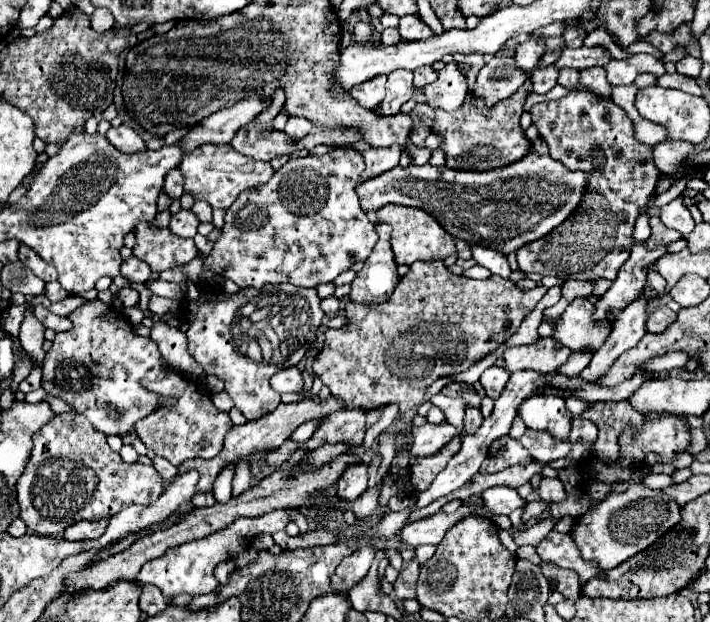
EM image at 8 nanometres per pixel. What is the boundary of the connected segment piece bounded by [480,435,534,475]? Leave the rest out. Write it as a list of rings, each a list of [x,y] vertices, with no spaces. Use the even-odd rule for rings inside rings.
[[[502,435],[488,447],[488,455],[480,467],[480,473],[482,475],[498,473],[510,465],[532,463],[532,461],[534,461],[532,455],[522,447],[518,439],[512,439],[510,435]]]

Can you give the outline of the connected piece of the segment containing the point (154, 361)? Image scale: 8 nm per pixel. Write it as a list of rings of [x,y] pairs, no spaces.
[[[94,299],[78,307],[74,313],[70,313],[68,319],[74,323],[74,327],[70,331],[56,333],[52,341],[52,349],[46,353],[42,361],[42,387],[48,395],[64,399],[70,407],[82,413],[104,435],[120,435],[120,437],[130,433],[140,419],[154,413],[160,405],[174,405],[174,397],[152,393],[140,383],[142,379],[160,381],[166,377],[162,355],[152,339],[134,335],[132,325],[124,319],[124,315],[118,309],[108,307],[102,301]]]

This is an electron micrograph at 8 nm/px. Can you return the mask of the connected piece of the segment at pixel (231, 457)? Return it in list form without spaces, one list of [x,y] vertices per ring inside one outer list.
[[[334,395],[328,397],[326,401],[320,401],[318,397],[304,397],[304,399],[292,401],[292,403],[280,403],[280,405],[276,407],[276,411],[268,413],[266,417],[262,417],[262,419],[258,419],[258,421],[248,421],[248,423],[244,423],[244,425],[240,425],[240,427],[232,427],[230,433],[228,433],[226,439],[224,439],[222,451],[220,451],[216,457],[212,457],[212,459],[190,459],[190,461],[184,461],[178,469],[180,469],[180,473],[190,471],[190,469],[196,469],[196,471],[200,473],[198,491],[208,491],[208,489],[212,489],[212,483],[214,483],[216,475],[220,473],[220,469],[222,469],[224,465],[236,463],[238,457],[244,457],[246,461],[252,461],[252,459],[254,459],[252,453],[256,453],[256,451],[268,451],[268,449],[280,447],[280,445],[290,437],[290,433],[292,433],[298,425],[306,423],[306,421],[310,421],[310,419],[316,419],[316,417],[326,417],[328,413],[334,413],[334,411],[344,411],[344,409],[346,409],[344,401],[340,401],[340,399],[334,397]]]

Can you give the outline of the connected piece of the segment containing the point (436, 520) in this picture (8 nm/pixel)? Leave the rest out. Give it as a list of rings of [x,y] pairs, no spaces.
[[[460,507],[458,511],[454,513],[434,513],[426,519],[420,519],[420,521],[414,521],[414,523],[408,523],[398,535],[402,539],[404,545],[410,545],[410,547],[418,547],[418,545],[438,545],[438,541],[442,541],[446,529],[450,525],[454,525],[460,517],[466,517],[474,513],[474,509],[470,507]]]

